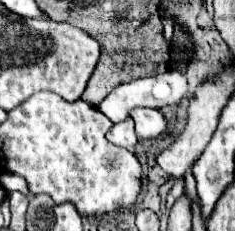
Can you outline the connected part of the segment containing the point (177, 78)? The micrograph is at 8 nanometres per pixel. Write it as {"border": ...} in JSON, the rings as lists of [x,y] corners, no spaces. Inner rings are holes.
{"border":[[[170,69],[156,77],[134,79],[130,83],[122,83],[116,87],[100,105],[98,109],[110,121],[124,121],[134,107],[166,107],[166,105],[180,105],[180,101],[188,93],[188,81],[184,73]]]}

